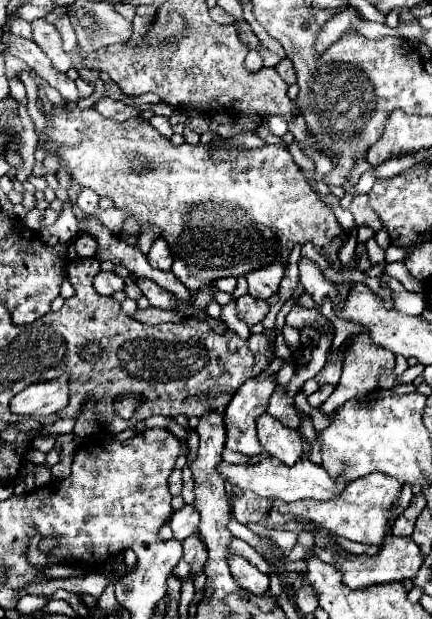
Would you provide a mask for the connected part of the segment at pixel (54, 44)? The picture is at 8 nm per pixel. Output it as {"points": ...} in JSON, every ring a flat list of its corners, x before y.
{"points":[[45,20,33,22,33,40,35,44,49,56,53,62,53,68,59,72,67,72,71,68,71,58,63,50,61,36,57,34,57,28]]}

